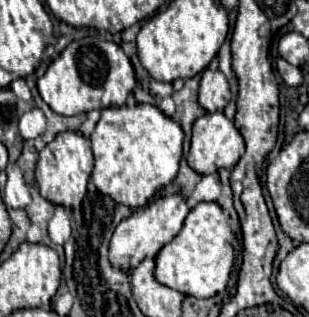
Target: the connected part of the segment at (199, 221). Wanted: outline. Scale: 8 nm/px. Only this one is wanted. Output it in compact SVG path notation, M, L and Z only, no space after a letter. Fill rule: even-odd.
M198 203L190 209L182 231L166 243L156 255L156 279L176 289L184 295L192 295L196 299L206 299L222 293L230 279L230 271L234 265L234 249L232 249L232 227L230 217L222 211L218 203Z

